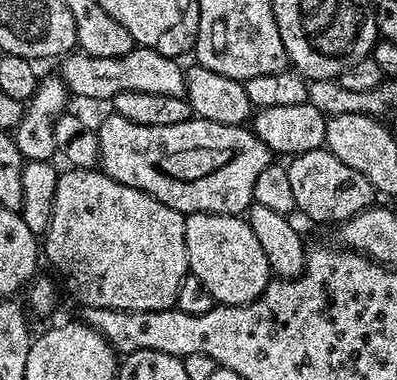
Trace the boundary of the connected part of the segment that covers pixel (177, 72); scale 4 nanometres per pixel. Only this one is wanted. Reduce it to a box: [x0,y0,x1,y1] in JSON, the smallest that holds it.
[57,46,186,101]

